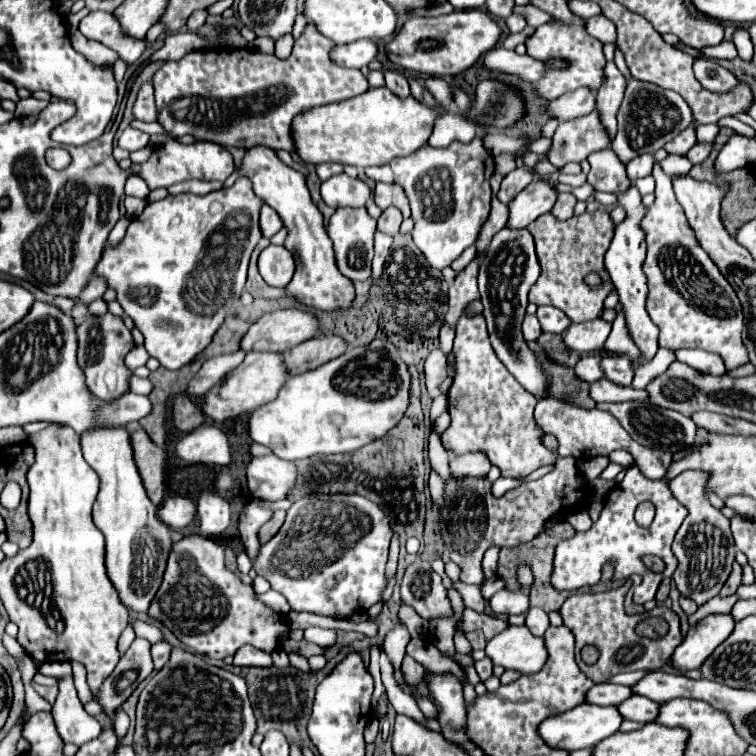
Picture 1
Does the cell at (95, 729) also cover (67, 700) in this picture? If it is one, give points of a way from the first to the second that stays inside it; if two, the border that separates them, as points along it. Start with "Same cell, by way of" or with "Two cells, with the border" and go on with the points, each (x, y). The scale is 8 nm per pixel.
Same cell, by way of (80, 716)

